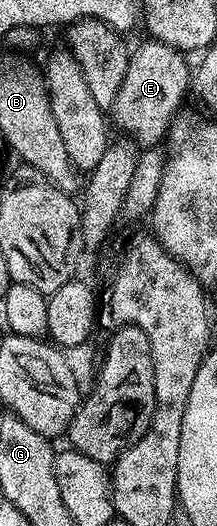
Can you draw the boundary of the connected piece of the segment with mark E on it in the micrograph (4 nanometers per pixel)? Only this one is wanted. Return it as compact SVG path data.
M151 38L145 41L131 49L126 76L110 109L111 123L129 132L144 150L155 149L165 139L168 125L181 107L184 91L190 88L190 68L188 72L185 53Z

